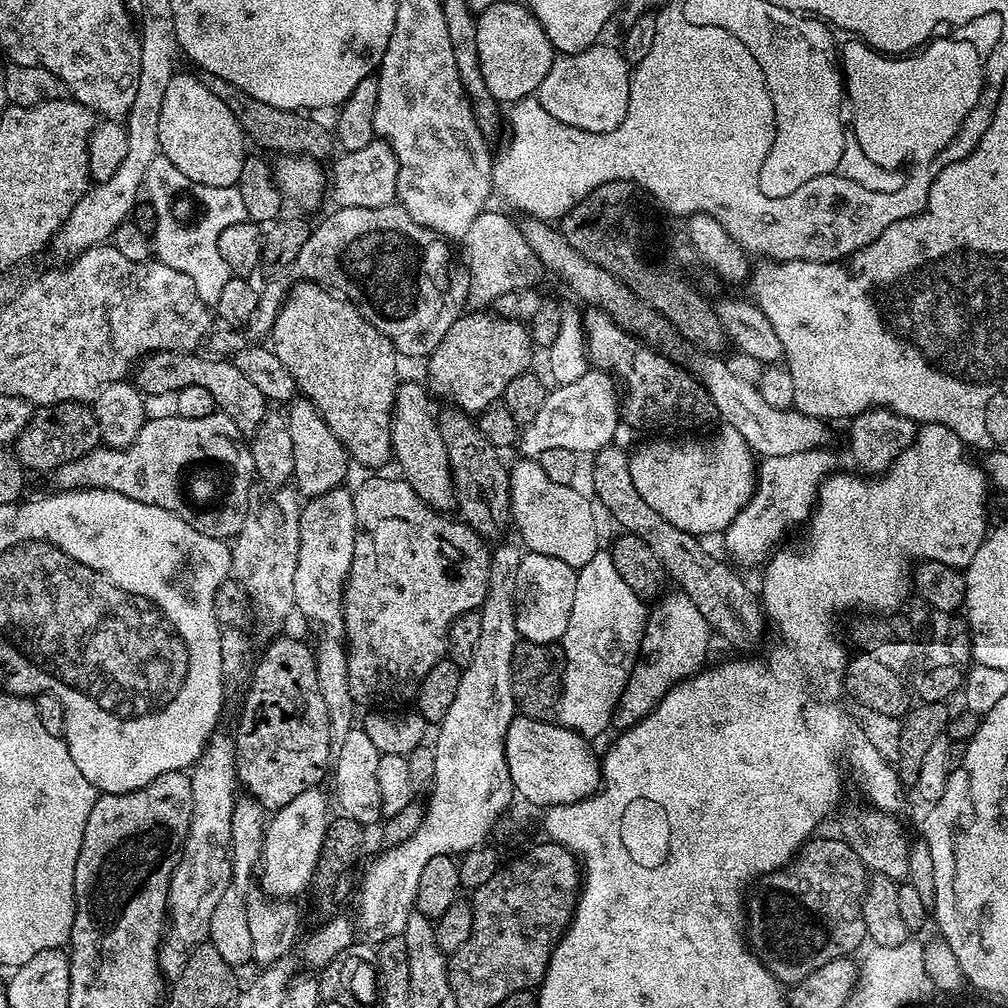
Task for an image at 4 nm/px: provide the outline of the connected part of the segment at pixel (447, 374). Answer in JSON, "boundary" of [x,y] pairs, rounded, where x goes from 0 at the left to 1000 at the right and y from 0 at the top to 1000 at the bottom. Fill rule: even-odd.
{"boundary":[[[464,308],[452,316],[446,327],[442,327],[442,335],[438,335],[428,353],[424,354],[423,381],[434,394],[441,393],[444,396],[441,398],[458,408],[476,411],[487,406],[487,401],[499,394],[509,375],[529,364],[528,349],[528,334],[517,318]]]}

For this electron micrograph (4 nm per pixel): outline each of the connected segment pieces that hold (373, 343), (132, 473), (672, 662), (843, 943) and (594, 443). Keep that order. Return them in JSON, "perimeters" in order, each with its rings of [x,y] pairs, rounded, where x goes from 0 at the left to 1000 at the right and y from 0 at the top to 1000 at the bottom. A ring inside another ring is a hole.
{"perimeters":[[[[298,278],[294,283],[285,287],[282,302],[278,306],[278,311],[274,313],[273,319],[270,321],[268,330],[268,344],[272,351],[276,351],[276,355],[280,359],[280,363],[284,363],[284,367],[288,367],[288,371],[294,377],[295,386],[313,405],[317,413],[325,421],[325,425],[330,431],[336,435],[337,441],[345,449],[350,457],[353,456],[363,463],[369,464],[365,466],[377,466],[381,459],[386,459],[389,452],[389,405],[391,404],[391,395],[393,394],[393,383],[395,374],[393,374],[393,357],[395,358],[395,350],[393,342],[388,332],[375,328],[371,323],[367,323],[367,319],[363,319],[363,315],[355,309],[353,303],[346,300],[342,295],[334,292],[332,289],[326,288],[322,283],[314,282],[308,278]]],[[[220,408],[209,409],[204,415],[181,415],[174,411],[144,416],[137,435],[124,444],[100,442],[73,454],[54,465],[56,484],[78,486],[100,484],[133,494],[133,498],[145,498],[161,502],[181,514],[196,530],[226,538],[238,527],[242,517],[242,502],[247,481],[234,480],[234,455],[243,451],[240,426]],[[193,460],[202,460],[202,468],[214,479],[214,496],[206,504],[189,504],[183,489],[183,467]]],[[[668,585],[651,604],[648,602],[640,617],[635,650],[607,709],[606,721],[611,724],[628,722],[634,714],[644,710],[654,700],[667,682],[695,666],[700,659],[698,654],[702,651],[702,638],[705,635],[708,635],[706,624],[703,623],[700,613],[692,609],[692,601],[685,597],[680,587]]],[[[803,832],[786,856],[757,870],[758,881],[747,884],[740,893],[742,938],[778,978],[796,974],[827,950],[844,949],[861,928],[855,895],[861,883],[862,862],[840,833],[813,832]]],[[[584,365],[568,379],[551,382],[545,386],[542,399],[530,419],[519,422],[514,433],[515,451],[535,454],[538,446],[565,446],[572,452],[590,450],[604,443],[615,424],[614,392],[608,374],[595,366]]]]}

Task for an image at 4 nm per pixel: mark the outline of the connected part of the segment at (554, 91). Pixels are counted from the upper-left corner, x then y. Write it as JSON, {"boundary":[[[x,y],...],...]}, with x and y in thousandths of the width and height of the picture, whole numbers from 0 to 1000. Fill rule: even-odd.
{"boundary":[[[592,42],[579,51],[559,53],[549,59],[546,69],[542,69],[542,77],[538,77],[538,81],[530,93],[536,100],[536,104],[542,109],[542,113],[546,113],[552,120],[559,123],[563,122],[571,127],[575,123],[572,115],[614,117],[621,113],[626,95],[626,66],[614,47],[610,45],[607,47],[599,43]]]}

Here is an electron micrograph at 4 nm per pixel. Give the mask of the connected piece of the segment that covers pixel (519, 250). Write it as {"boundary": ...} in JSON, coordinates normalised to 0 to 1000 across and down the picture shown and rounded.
{"boundary":[[[487,206],[476,210],[459,236],[462,244],[464,270],[469,283],[485,296],[508,291],[510,288],[529,286],[535,283],[540,273],[538,260],[522,240],[517,225],[500,211]]]}

